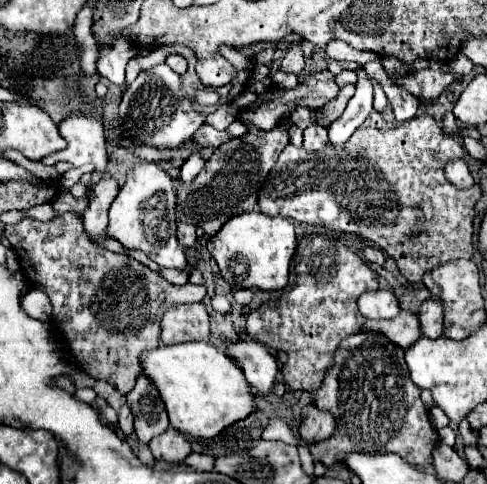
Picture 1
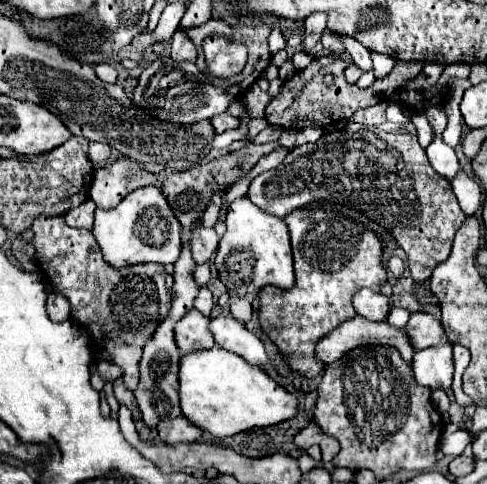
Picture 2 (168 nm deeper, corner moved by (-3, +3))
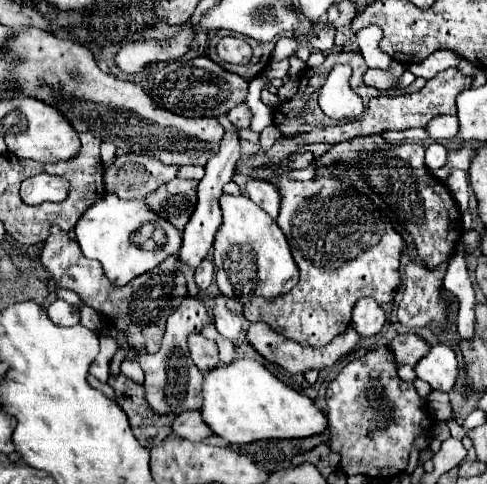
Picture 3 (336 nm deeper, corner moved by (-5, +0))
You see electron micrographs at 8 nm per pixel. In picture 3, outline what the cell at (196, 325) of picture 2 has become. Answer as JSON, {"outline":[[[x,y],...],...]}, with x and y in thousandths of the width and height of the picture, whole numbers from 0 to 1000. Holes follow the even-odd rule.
{"outline":[[[392,688],[392,696],[388,696],[388,725],[392,725],[396,750],[413,767],[429,767],[429,762],[454,754],[441,705],[421,700],[413,688]]]}

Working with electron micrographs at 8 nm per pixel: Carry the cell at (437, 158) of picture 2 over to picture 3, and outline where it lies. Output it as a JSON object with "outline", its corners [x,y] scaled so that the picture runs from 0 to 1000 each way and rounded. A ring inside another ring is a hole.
{"outline":[[[926,349],[918,366],[918,386],[930,399],[938,424],[947,436],[959,432],[959,411],[963,411],[963,382],[959,382],[959,357],[943,349]]]}

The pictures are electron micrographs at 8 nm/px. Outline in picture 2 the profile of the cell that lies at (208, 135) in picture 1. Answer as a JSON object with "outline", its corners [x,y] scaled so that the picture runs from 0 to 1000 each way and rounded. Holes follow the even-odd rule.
{"outline":[[[462,227],[462,231],[446,236],[446,240],[437,240],[437,244],[433,244],[433,256],[437,256],[441,273],[446,273],[446,277],[454,277],[454,273],[462,273],[462,269],[491,264],[491,244],[474,240],[474,236],[470,236],[470,227]]]}

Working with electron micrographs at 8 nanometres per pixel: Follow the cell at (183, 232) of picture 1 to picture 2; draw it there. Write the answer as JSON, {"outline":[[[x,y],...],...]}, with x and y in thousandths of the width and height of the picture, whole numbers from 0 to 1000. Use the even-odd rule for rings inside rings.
{"outline":[[[405,471],[396,479],[396,496],[392,496],[392,521],[405,545],[421,545],[437,537],[437,525],[450,508],[450,483],[437,471]]]}

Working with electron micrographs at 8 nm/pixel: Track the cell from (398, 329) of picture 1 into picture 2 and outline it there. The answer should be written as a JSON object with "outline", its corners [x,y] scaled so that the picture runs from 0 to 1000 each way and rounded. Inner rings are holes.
{"outline":[[[721,657],[692,674],[684,686],[663,694],[647,715],[647,736],[655,748],[676,752],[704,740],[713,727],[737,715],[758,711],[799,711],[819,723],[828,744],[848,748],[848,715],[840,715],[840,698],[832,698],[828,682],[799,674],[795,665],[758,665],[754,657]]]}

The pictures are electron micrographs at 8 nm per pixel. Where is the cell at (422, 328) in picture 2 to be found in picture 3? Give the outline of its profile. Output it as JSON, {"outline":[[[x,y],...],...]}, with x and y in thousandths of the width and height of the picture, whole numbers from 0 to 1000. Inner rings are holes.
{"outline":[[[832,688],[832,692],[815,692],[815,696],[799,709],[799,721],[803,721],[803,729],[807,729],[815,754],[836,750],[836,754],[848,758],[869,733],[881,729],[885,713],[881,713],[873,700],[864,700],[860,692]]]}

